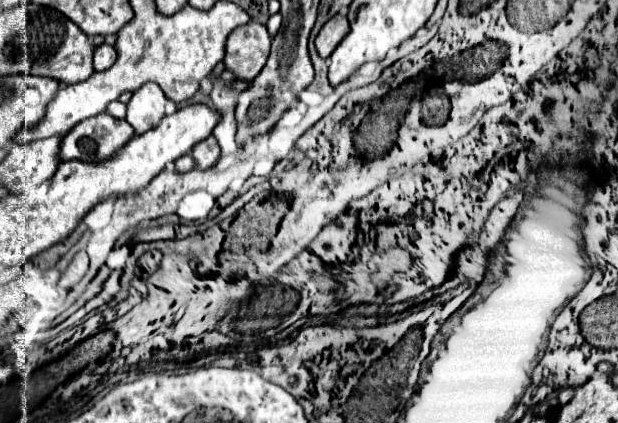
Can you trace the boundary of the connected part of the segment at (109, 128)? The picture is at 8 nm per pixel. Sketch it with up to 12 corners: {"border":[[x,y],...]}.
{"border":[[103,112],[69,130],[61,158],[99,162],[135,132]]}

